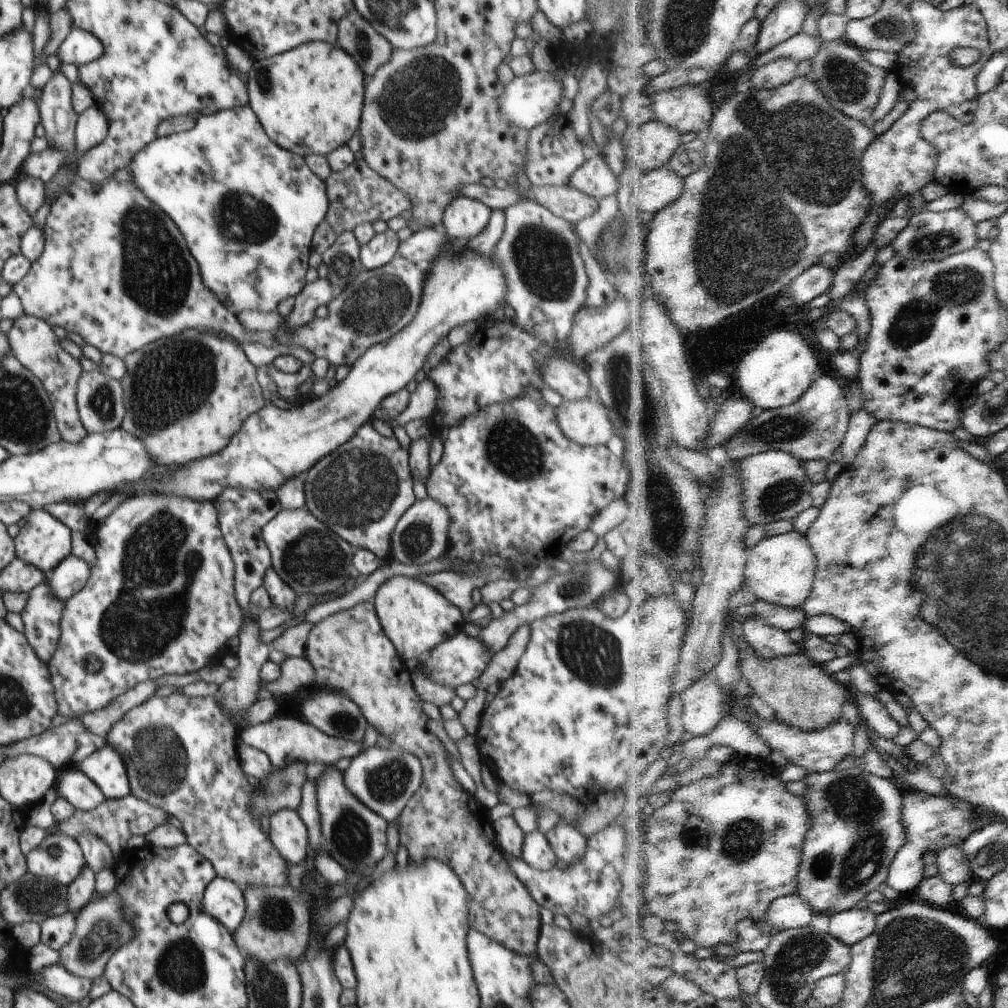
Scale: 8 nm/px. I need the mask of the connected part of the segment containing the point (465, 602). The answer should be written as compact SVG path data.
M440 571L432 574L424 573L418 580L434 587L446 600L456 605L466 616L473 609L472 590L478 588L478 578L462 575L454 571Z

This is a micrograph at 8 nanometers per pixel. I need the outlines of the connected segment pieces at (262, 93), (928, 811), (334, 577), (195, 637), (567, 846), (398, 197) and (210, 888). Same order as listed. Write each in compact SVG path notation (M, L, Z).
M310 41L273 57L254 60L247 72L249 105L266 134L278 146L294 154L324 155L346 145L361 125L365 76L354 59L341 47Z
M903 788L905 798L905 825L909 840L894 859L887 880L888 890L894 889L902 896L914 897L919 886L926 880L924 858L932 850L937 856L947 848L963 847L963 844L978 831L990 826L998 817L995 813L972 801L953 795L931 795L918 789Z
M304 505L297 509L282 509L262 529L263 541L271 552L271 566L297 595L334 594L352 576L358 574L353 566L351 544L334 533Z
M138 495L126 499L115 507L109 518L98 524L91 533L87 533L90 544L96 550L96 565L91 566L91 575L86 583L76 594L73 594L66 602L61 618L61 637L58 648L48 664L51 674L51 683L55 688L57 702L57 714L80 720L86 712L94 712L104 708L110 701L118 700L125 692L132 690L137 684L144 681L164 676L164 674L190 674L199 672L201 668L208 667L212 658L224 650L228 640L239 636L239 632L245 623L245 612L235 597L235 564L230 554L228 545L224 540L217 510L212 501L195 501L183 499L175 495Z
M560 822L545 835L557 857L569 864L578 862L586 852L588 839L570 824Z
M364 159L355 160L344 170L332 171L324 182L329 196L329 207L324 220L317 226L312 241L312 249L320 254L332 246L343 232L353 231L358 225L376 220L388 222L404 210L412 209L411 200L389 180L372 170Z
M214 877L206 886L202 899L204 912L221 922L230 932L242 924L245 913L245 896L230 879Z

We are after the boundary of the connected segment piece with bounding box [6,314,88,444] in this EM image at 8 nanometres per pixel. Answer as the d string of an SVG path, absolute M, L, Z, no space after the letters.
M24 314L15 320L6 334L13 352L12 356L42 381L49 394L61 440L70 444L81 441L88 432L81 423L77 407L77 382L82 372L80 359L74 358L62 348L61 340L53 328L41 318Z

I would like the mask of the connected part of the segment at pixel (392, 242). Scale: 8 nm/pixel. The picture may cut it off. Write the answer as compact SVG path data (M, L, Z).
M392 229L376 233L370 242L361 245L359 257L363 268L371 271L388 264L399 252L399 243L397 233Z

